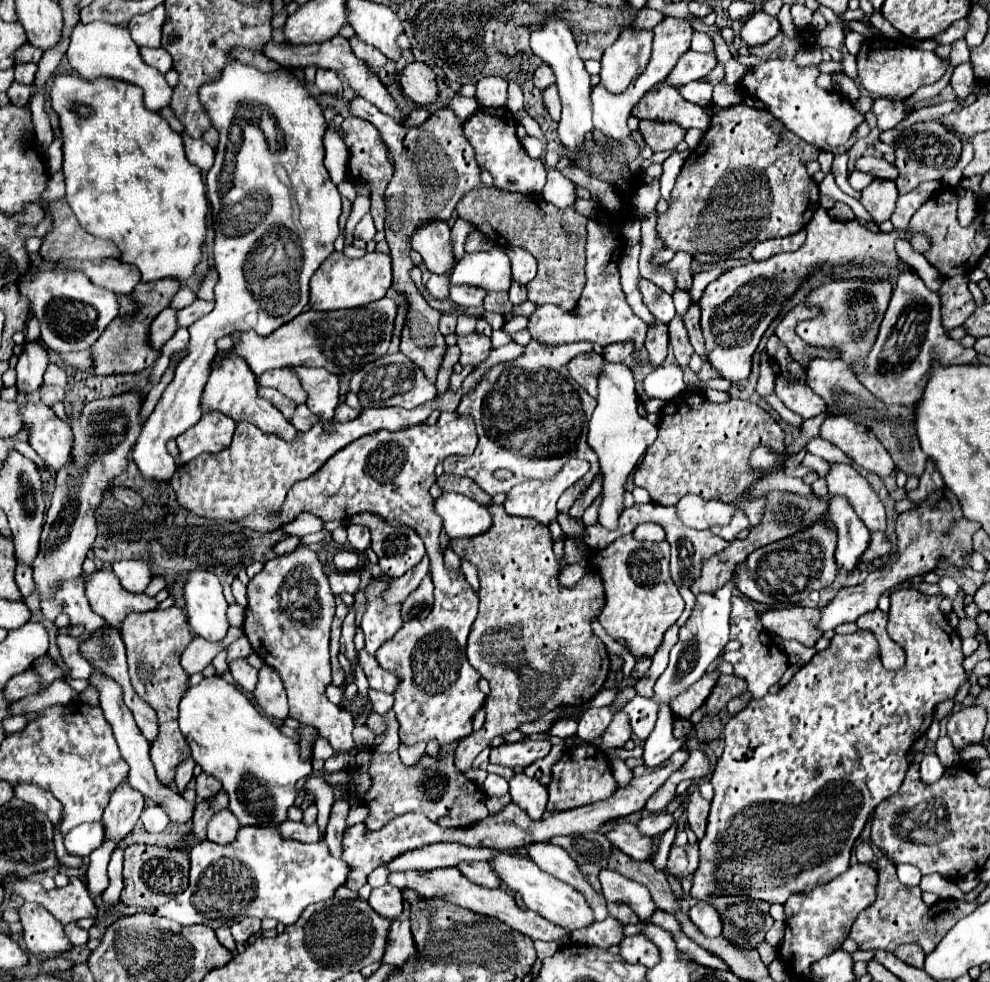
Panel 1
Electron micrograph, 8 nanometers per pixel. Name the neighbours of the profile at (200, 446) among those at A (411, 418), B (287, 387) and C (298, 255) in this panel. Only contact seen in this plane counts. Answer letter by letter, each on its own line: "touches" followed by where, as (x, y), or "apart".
A: touches (215, 452)
B: apart
C: touches (190, 427)

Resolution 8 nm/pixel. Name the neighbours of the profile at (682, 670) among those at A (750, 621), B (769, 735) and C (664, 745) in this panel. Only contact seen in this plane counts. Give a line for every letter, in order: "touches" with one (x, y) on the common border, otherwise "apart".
A: touches (729, 617)
B: apart
C: touches (656, 720)

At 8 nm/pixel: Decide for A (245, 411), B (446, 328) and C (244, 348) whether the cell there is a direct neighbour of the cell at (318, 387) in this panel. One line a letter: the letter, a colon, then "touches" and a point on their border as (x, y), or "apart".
A: apart
B: apart
C: touches (314, 366)

